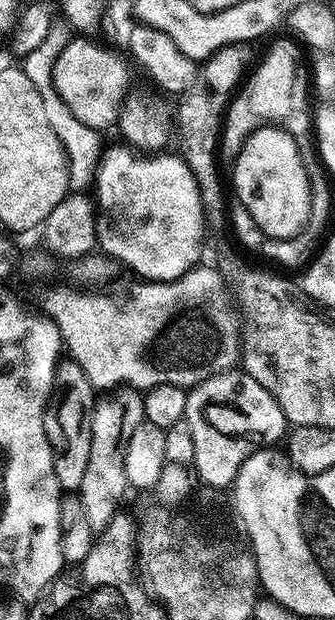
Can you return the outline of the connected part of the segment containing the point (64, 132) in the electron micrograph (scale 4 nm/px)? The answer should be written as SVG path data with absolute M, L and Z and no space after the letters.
M65 24L60 25L50 25L43 44L39 44L39 48L24 55L23 69L27 80L31 80L31 84L35 84L35 92L39 92L39 96L43 96L43 112L47 112L47 124L51 124L51 132L55 132L55 136L59 136L65 149L65 159L69 161L70 191L85 192L88 191L88 186L90 189L95 182L97 163L103 153L103 144L100 143L102 135L98 131L92 130L87 124L83 124L83 120L76 118L75 112L71 112L71 108L67 108L67 104L63 104L59 92L55 92L53 87L53 64L71 37L70 27Z

